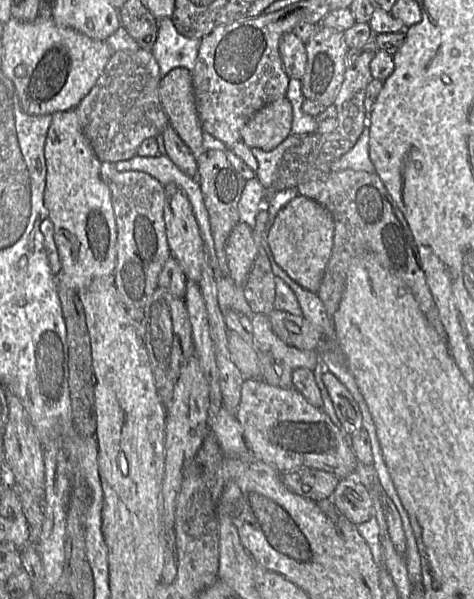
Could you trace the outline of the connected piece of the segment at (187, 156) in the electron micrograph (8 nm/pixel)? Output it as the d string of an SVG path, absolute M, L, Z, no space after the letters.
M170 124L156 138L160 153L166 154L188 176L197 177L197 154L191 151Z

